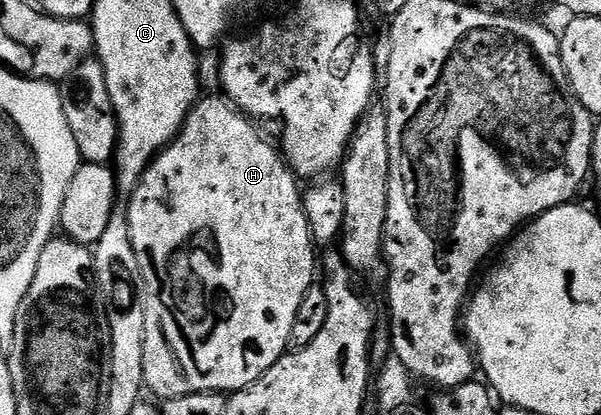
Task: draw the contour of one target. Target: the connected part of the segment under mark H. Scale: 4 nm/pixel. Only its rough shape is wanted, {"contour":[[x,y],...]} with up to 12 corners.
{"contour":[[203,96],[125,207],[143,381],[243,390],[316,281],[300,179]]}

